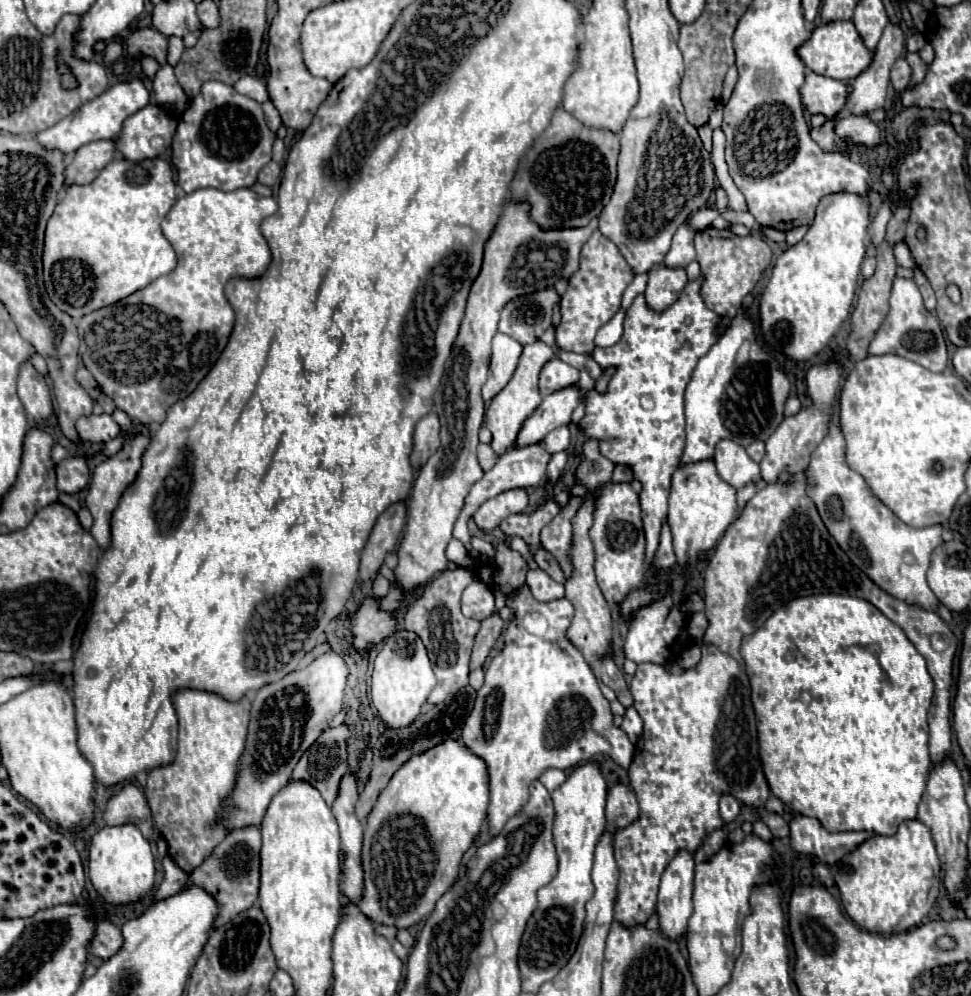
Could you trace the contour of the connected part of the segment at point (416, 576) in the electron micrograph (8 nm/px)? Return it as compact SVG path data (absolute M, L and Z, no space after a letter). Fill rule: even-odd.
M504 201L502 215L484 247L482 269L472 283L466 315L454 341L450 363L434 395L434 411L442 423L442 445L420 469L410 495L408 523L398 547L398 567L394 571L398 583L406 591L428 583L436 573L446 569L448 559L444 551L452 539L452 527L464 507L470 487L484 475L476 459L478 431L485 413L480 389L488 379L492 339L498 331L500 311L508 301L514 301L520 295L550 289L558 279L570 279L580 267L580 249L594 231L596 221L576 229L540 229L530 217L528 201Z

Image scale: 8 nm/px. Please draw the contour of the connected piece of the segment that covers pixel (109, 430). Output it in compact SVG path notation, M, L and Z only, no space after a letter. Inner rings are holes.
M106 413L102 415L84 415L76 421L76 431L82 441L88 443L108 443L114 437L118 437L120 427L114 423L114 419Z

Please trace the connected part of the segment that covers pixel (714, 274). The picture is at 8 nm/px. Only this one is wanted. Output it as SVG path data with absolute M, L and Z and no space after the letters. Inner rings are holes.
M706 227L704 231L696 233L696 261L702 267L704 285L702 285L702 299L708 309L716 311L720 317L734 317L740 309L742 297L748 295L756 283L760 281L762 273L772 261L772 251L766 241L758 239L760 235L746 235L738 237L730 231L718 231L714 227Z

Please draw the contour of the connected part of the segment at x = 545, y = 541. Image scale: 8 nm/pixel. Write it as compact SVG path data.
M570 497L566 507L542 529L542 547L554 555L558 565L562 567L566 579L572 577L572 561L570 561L570 549L574 541L574 531L572 531L572 519L576 517L578 509L582 505L582 497Z

